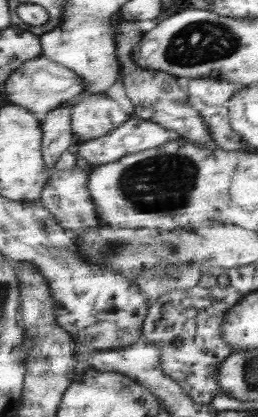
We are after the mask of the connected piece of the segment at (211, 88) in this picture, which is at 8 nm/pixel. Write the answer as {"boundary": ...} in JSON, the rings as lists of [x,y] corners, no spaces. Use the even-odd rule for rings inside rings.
{"boundary":[[[203,77],[191,79],[191,94],[199,96],[209,108],[226,107],[228,102],[237,95],[237,83],[227,79]]]}

